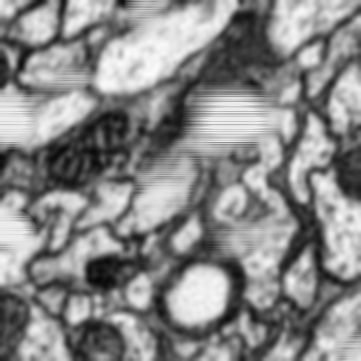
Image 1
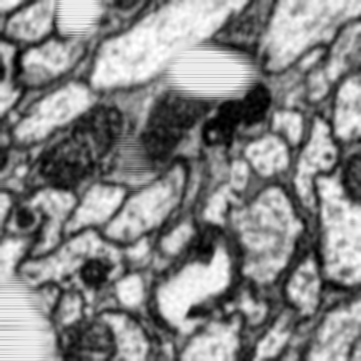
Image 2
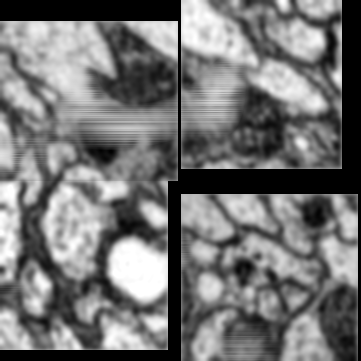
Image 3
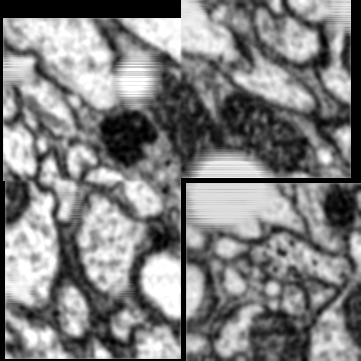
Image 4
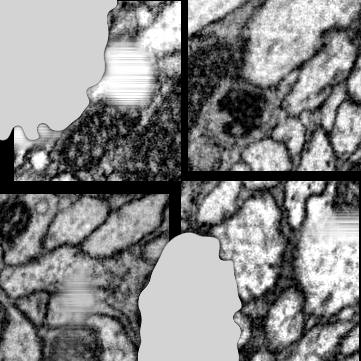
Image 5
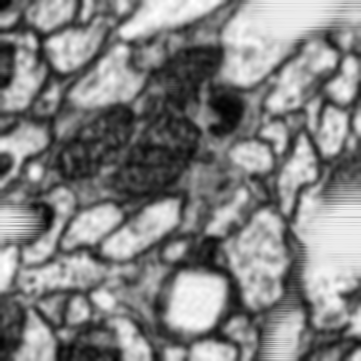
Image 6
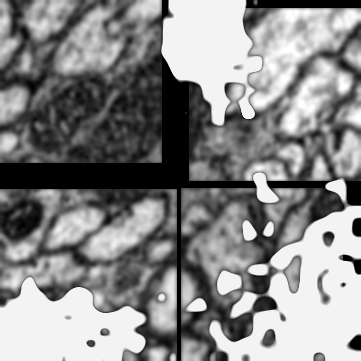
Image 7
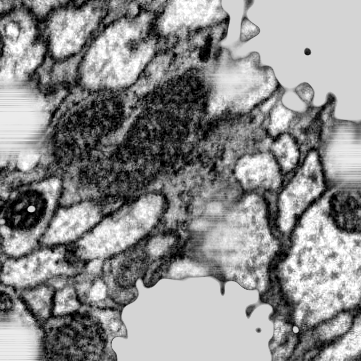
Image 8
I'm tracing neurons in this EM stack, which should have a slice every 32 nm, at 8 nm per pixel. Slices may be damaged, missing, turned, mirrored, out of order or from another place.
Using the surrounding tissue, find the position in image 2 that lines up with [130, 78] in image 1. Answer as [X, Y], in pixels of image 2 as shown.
[123, 77]

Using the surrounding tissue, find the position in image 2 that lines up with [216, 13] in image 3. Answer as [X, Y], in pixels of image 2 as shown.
[134, 32]

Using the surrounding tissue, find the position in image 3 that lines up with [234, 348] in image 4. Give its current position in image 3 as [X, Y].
[211, 354]

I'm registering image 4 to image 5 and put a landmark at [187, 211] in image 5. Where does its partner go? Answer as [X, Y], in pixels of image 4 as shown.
[176, 209]

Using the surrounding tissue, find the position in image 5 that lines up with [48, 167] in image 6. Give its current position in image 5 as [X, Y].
[53, 155]

